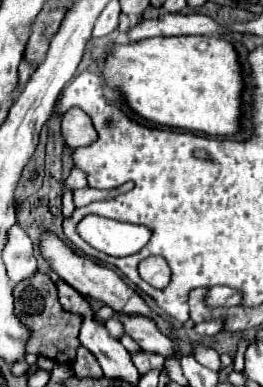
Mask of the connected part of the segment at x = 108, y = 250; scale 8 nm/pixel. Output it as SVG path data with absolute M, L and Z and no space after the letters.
M87 215L79 222L79 234L93 248L109 256L129 256L149 242L149 228L129 222L117 222L103 216Z

